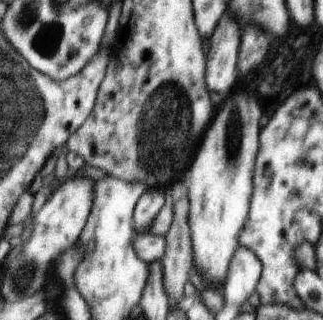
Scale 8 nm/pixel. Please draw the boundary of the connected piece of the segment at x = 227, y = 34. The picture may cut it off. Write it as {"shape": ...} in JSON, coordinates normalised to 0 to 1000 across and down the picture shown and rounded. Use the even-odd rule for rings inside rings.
{"shape":[[[687,50],[647,122],[647,191],[638,266],[650,291],[706,297],[724,266],[731,166],[737,166],[737,84],[706,53]]]}

